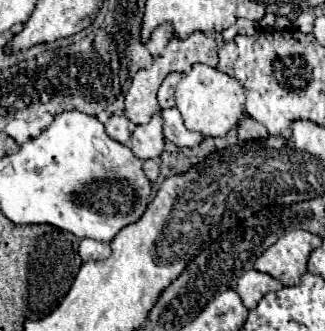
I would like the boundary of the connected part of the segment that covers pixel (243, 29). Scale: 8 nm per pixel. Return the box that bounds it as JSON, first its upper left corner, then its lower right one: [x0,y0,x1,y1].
[222,19,258,41]

